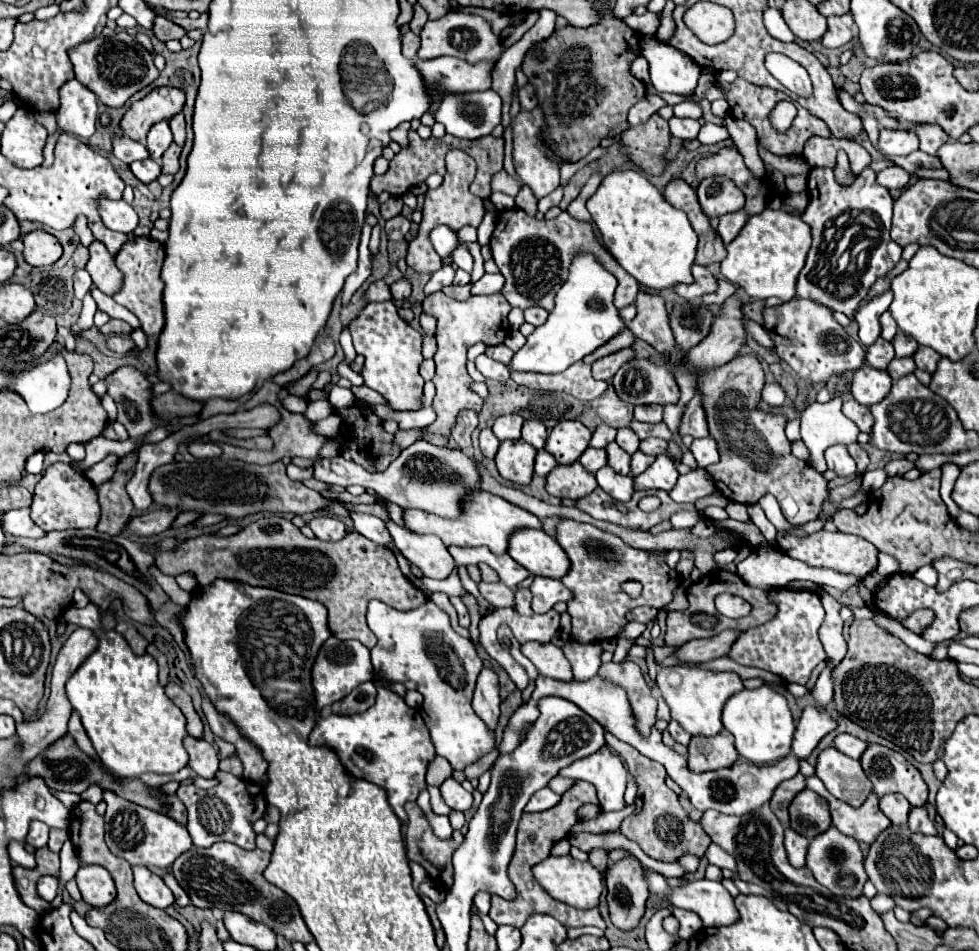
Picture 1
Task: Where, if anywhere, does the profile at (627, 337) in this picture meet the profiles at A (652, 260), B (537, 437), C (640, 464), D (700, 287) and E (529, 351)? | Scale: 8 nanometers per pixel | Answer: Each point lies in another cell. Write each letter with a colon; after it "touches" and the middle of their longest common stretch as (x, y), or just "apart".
A: apart
B: apart
C: apart
D: apart
E: touches (604, 343)

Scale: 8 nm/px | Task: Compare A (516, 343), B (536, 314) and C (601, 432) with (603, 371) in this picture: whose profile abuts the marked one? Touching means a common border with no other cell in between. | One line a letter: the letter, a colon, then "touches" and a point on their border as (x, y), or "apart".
A: apart
B: apart
C: apart

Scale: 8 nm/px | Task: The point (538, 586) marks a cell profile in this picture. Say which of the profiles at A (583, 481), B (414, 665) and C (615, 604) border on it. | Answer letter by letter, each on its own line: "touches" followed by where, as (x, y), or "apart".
A: apart
B: apart
C: touches (568, 589)

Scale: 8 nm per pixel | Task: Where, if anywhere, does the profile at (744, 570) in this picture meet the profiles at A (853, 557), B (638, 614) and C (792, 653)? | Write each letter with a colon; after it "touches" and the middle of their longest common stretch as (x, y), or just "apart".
A: touches (813, 565)
B: apart
C: touches (778, 588)

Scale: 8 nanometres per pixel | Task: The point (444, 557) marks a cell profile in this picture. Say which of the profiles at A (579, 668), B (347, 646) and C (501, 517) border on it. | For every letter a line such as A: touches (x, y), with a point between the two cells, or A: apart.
A: apart
B: apart
C: touches (430, 533)

